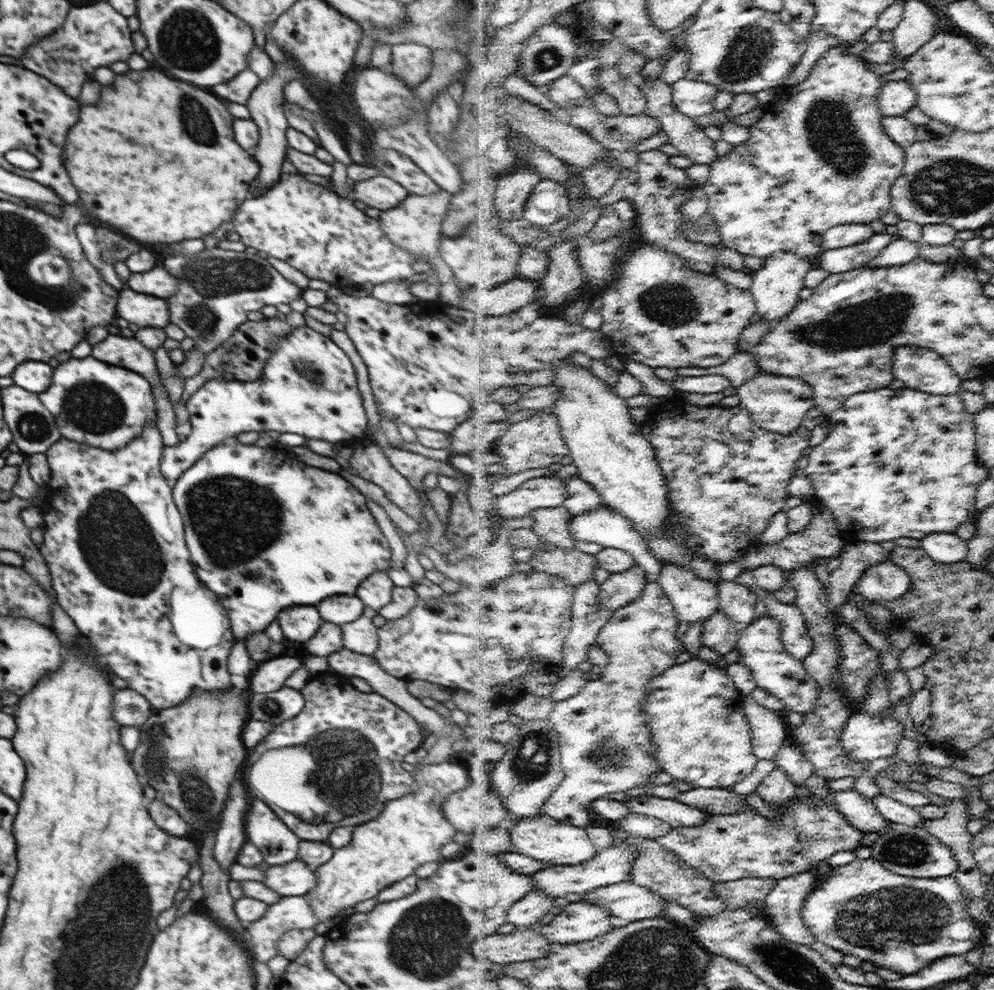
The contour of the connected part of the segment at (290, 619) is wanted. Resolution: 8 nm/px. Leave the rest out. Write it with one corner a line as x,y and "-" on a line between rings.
302,606
302,608
282,610
278,616
278,622
280,622
280,628
286,638
306,642
318,632
322,618
318,616
316,608

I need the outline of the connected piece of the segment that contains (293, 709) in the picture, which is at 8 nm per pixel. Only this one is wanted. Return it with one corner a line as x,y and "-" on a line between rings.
282,688
270,694
254,694
250,698
250,716
254,720
279,725
294,718
304,708
302,694
294,688

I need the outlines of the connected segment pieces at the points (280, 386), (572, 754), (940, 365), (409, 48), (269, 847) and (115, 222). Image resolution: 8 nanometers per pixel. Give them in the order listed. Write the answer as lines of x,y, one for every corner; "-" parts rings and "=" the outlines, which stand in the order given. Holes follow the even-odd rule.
308,325
292,329
288,336
277,338
258,379
250,382
210,379
196,389
186,401
191,434
174,447
163,449
162,475
174,484
206,452
242,432
300,434
307,440
332,444
368,443
369,418
363,404
352,362
332,338
-
298,359
312,371
320,369
318,382
298,372
=
649,581
646,590
642,594
642,598
639,598
636,602
632,602
632,604
629,604
626,608
615,611
614,615
612,615
611,622
606,623
606,626
602,629
599,644
608,653
610,662
604,667
604,672
601,677
597,680
590,681
578,696
573,696
573,698
564,700
563,702
558,701
556,709
552,712
551,721
558,731
561,732
562,762
566,772
566,780
562,786
558,787
556,794
550,799
550,802
545,804
544,814
548,814
567,823
578,825
579,827
588,827
588,824
590,824
590,810
592,810
593,804
596,803
598,799
606,798
606,794
610,794
611,792
628,792
628,790
632,790
632,788
647,787
649,789
654,786
654,784
651,784
654,776
656,776
658,772
664,771
664,767
662,767
660,761
658,761
656,735
654,735
654,729
649,725
650,721
646,709
650,696
650,686
652,686
654,680
658,679
658,676
664,676
666,672
670,671
670,668
674,668
674,666
678,664
678,656
686,651
684,641
678,636
678,632
680,632
680,623
681,617
678,616
676,605
674,605
674,601
669,597
669,593
666,592
659,581
=
898,348
894,372
906,387
935,395
956,394
962,386
962,379
950,364
930,348
=
414,43
395,44
391,52
391,74
404,85
415,88
429,78
434,55
430,47
=
256,798
250,802
250,808
248,808
246,818
244,818
244,824
247,840
258,847
258,850
263,856
263,860
270,864
271,867
287,865
297,859
299,838
296,838
286,828
286,824
264,802
260,802
=
130,70
126,74
118,74
112,84
102,86
100,102
96,106
80,108
80,120
74,128
70,128
70,132
66,136
66,146
64,146
68,174
70,174
76,190
80,192
80,198
84,200
88,212
94,214
98,220
108,222
110,226
126,232
128,236
132,236
140,242
144,242
144,240
146,242
180,242
180,240
190,240
190,238
202,238
206,234
212,234
222,223
233,221
236,208
250,198
250,186
260,174
260,163
254,159
253,155
250,156
251,152
242,150
236,144
233,132
230,132
230,140
228,140
228,126
234,117
226,110
228,122
222,118
222,114
218,110
218,108
222,108
222,104
218,100
220,98
216,98
216,95
212,93
206,94
186,82
172,80
172,78
164,76
162,72
154,72
154,70
138,70
138,72

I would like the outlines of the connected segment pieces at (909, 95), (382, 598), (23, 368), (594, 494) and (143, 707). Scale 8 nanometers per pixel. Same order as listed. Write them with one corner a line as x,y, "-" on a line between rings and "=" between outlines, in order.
892,80
885,84
881,97
882,113
886,117
905,116
918,106
918,92
908,80
=
378,570
359,584
355,595
362,600
365,608
372,608
378,613
379,608
384,608
391,601
394,587
386,570
=
29,360
18,364
12,372
14,385
39,395
52,383
54,362
=
577,475
569,481
568,499
565,505
572,511
572,516
588,514
605,504
603,495
596,486
=
130,687
118,689
114,697
114,701
112,701
114,718
122,727
140,727
155,712
154,708
150,706
150,701
142,694
131,690

